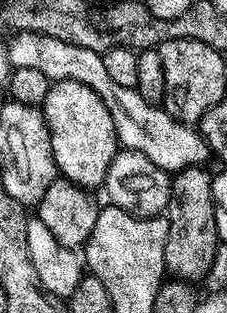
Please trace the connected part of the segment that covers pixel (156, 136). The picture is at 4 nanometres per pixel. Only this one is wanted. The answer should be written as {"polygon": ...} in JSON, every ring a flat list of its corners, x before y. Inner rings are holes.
{"polygon":[[21,32,18,39,17,49,32,56,21,60,22,67,39,69,50,81,76,80,94,89,102,97,114,121,117,140,125,150,137,151,150,157,154,165,158,165,163,171,169,173,207,164,208,157,210,159,210,150,208,142,204,140,199,130,195,126,182,125,177,119,171,119,163,106,147,103,135,88,124,87,111,80,101,54,38,33]]}

